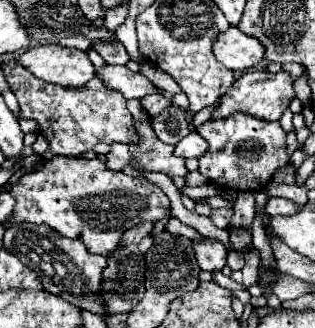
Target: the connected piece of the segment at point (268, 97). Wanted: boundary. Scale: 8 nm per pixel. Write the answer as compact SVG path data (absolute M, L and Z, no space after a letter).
M248 71L240 79L236 79L234 87L230 87L228 95L224 95L220 99L220 105L214 111L212 119L220 119L220 117L226 117L226 115L232 115L234 111L246 111L246 113L250 113L250 115L254 115L258 119L264 119L264 121L278 121L282 117L282 113L288 109L290 101L296 97L292 83L294 83L294 79L286 71L280 71L280 73Z

